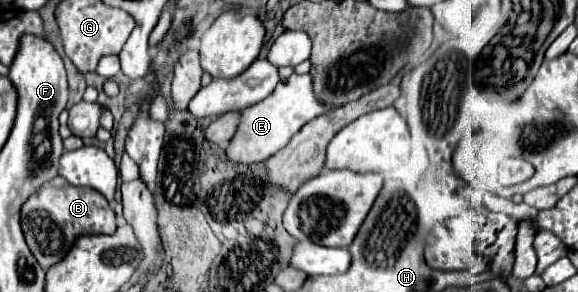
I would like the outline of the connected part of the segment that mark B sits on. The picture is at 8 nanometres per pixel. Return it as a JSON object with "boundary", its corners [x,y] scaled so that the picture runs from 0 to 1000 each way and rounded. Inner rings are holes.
{"boundary":[[[95,606],[71,634],[43,695],[40,709],[40,798],[47,839],[54,846],[57,873],[64,880],[67,908],[81,928],[88,908],[102,901],[116,860],[123,853],[126,825],[140,805],[192,805],[199,791],[199,729],[189,709],[185,682],[154,647],[154,640],[130,640],[119,634],[109,606]]]}

